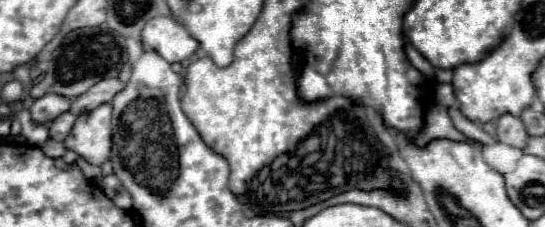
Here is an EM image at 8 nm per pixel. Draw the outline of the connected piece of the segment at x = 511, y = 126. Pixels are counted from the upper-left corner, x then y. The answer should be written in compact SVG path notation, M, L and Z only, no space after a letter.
M503 114L497 120L497 136L499 136L499 142L519 148L519 150L523 150L529 140L527 130L523 128L523 122L511 114Z

